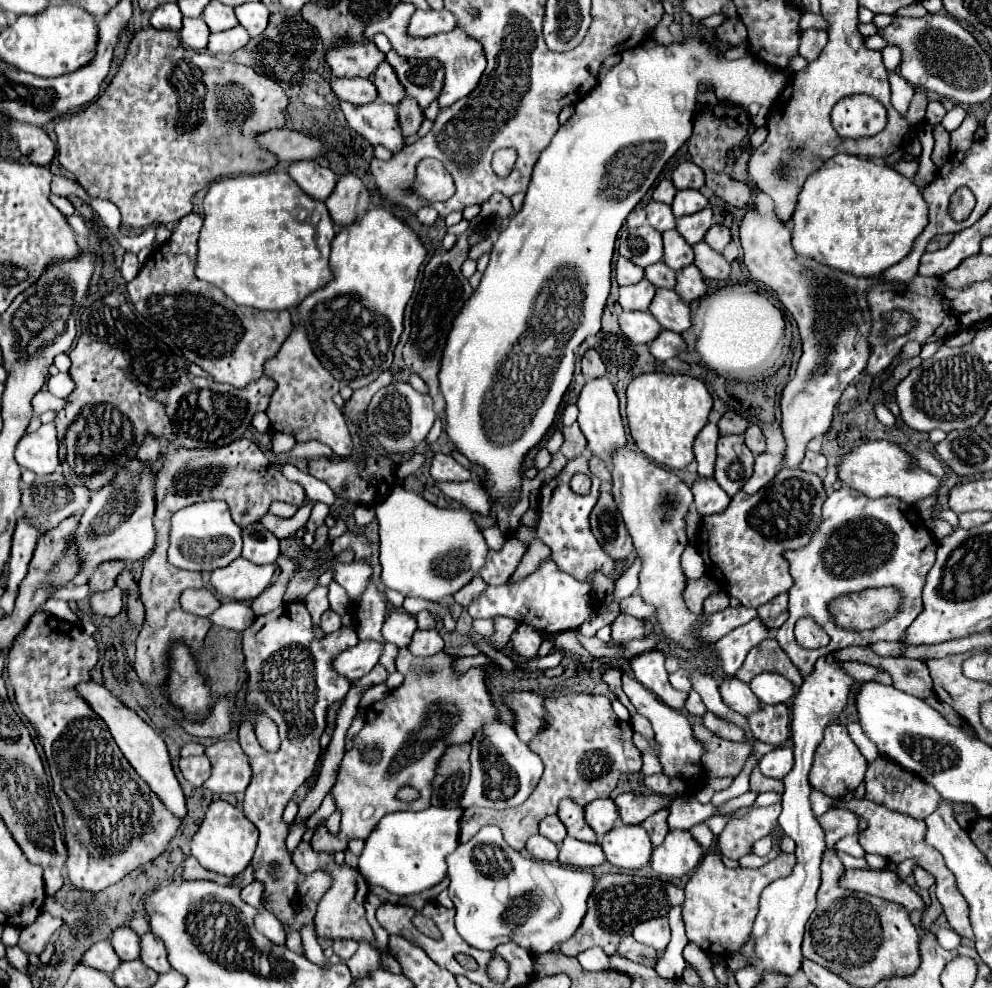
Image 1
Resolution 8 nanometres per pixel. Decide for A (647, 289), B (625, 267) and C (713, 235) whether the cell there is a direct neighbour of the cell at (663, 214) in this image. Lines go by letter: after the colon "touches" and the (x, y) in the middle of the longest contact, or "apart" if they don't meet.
A: apart
B: apart
C: apart

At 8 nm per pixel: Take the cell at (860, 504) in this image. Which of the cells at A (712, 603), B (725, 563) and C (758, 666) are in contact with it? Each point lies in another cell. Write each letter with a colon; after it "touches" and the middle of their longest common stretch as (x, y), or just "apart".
A: apart
B: touches (804, 545)
C: touches (789, 657)

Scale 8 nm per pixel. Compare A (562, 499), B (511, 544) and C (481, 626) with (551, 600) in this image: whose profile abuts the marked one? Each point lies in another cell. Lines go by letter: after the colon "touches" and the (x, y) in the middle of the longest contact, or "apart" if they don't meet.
A: touches (567, 572)
B: touches (498, 584)
C: touches (481, 618)

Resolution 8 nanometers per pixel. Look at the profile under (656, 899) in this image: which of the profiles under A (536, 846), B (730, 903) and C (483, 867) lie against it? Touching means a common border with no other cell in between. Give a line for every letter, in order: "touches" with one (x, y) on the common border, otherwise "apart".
A: apart
B: touches (684, 894)
C: touches (583, 916)

